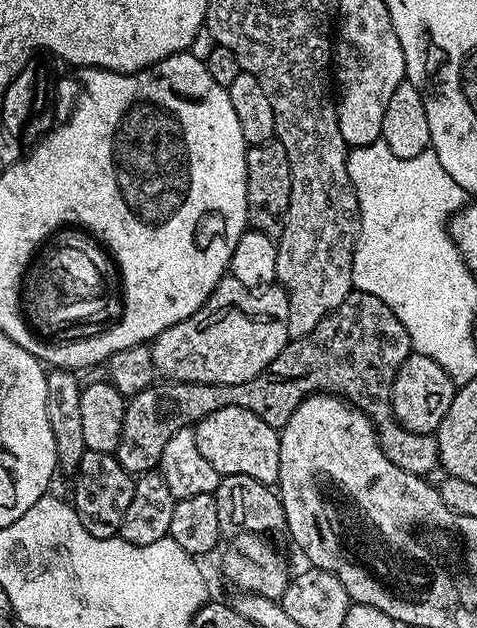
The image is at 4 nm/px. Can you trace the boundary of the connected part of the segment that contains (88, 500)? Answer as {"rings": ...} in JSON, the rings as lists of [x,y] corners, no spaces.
{"rings":[[[86,449],[77,468],[75,480],[77,486],[73,489],[71,504],[76,509],[86,531],[96,537],[118,536],[123,515],[127,515],[127,507],[131,507],[131,495],[135,484],[134,474],[127,472],[117,462],[114,454]]]}

